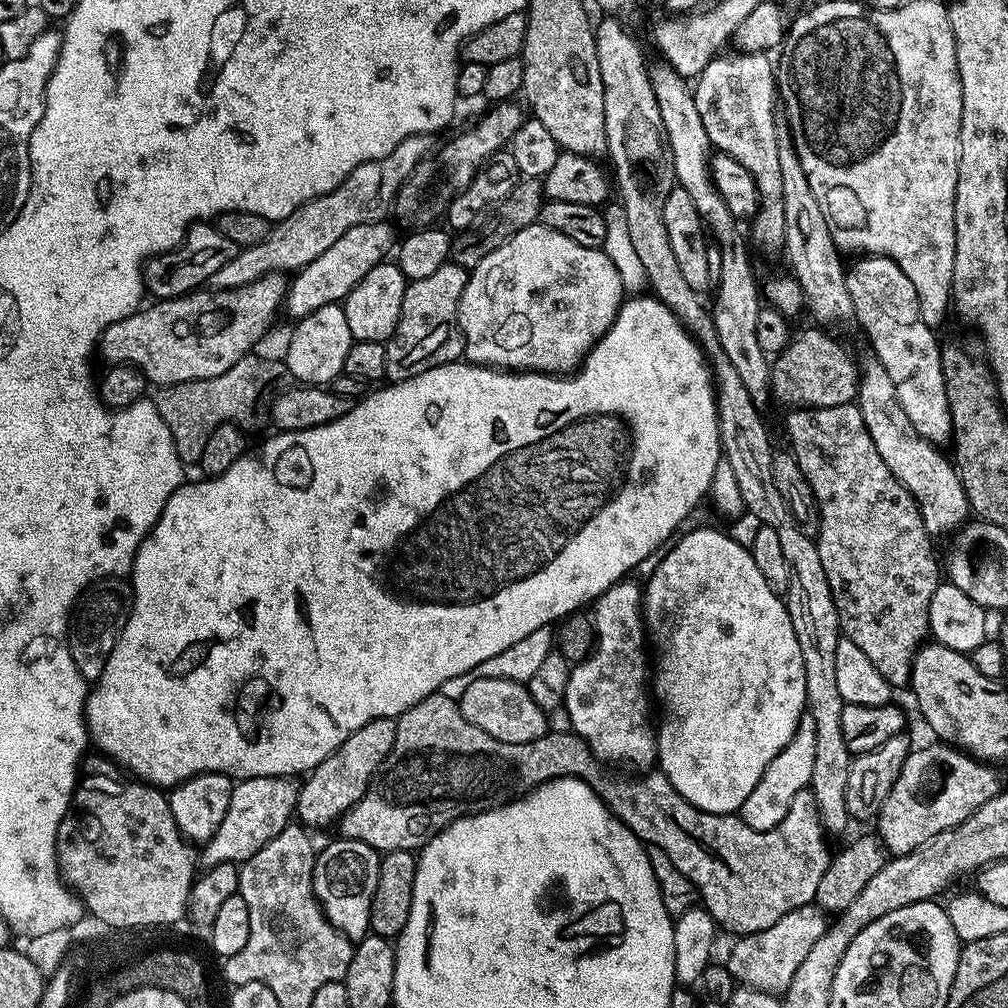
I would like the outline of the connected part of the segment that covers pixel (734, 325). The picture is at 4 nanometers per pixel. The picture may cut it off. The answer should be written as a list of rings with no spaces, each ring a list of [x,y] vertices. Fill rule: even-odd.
[[[732,248],[732,256],[728,256],[728,264],[724,264],[724,284],[715,281],[716,305],[711,305],[712,321],[718,330],[718,340],[722,342],[722,350],[734,370],[742,377],[746,390],[750,390],[750,398],[756,407],[764,410],[770,404],[772,391],[772,370],[769,357],[764,347],[758,342],[758,322],[762,318],[762,288],[756,285],[756,276],[752,273],[750,256],[740,256],[740,248]]]

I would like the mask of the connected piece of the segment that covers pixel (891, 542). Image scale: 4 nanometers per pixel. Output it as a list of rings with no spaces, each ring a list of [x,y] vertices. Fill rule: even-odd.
[[[855,403],[842,406],[830,406],[829,408],[802,408],[793,407],[788,416],[788,440],[790,451],[795,456],[802,474],[812,487],[812,493],[816,503],[820,506],[820,535],[815,537],[818,558],[822,558],[822,570],[826,570],[826,582],[830,582],[830,594],[834,598],[834,606],[838,610],[840,619],[840,631],[854,646],[862,649],[862,654],[874,662],[878,674],[886,678],[893,686],[909,683],[910,658],[916,655],[920,645],[929,639],[928,615],[930,614],[930,598],[934,598],[934,590],[942,583],[942,568],[936,565],[936,552],[932,549],[933,537],[929,536],[926,526],[922,522],[920,508],[916,499],[890,474],[890,466],[882,462],[882,454],[878,454],[878,446],[874,446],[874,438],[870,438],[870,430],[866,430],[866,422],[862,418],[859,407]]]

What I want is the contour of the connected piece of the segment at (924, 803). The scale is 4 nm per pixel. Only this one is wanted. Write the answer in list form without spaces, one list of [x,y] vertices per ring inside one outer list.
[[[943,742],[909,751],[878,817],[881,843],[892,856],[905,856],[938,834],[966,822],[974,810],[986,806],[1002,791],[999,774],[993,765]]]

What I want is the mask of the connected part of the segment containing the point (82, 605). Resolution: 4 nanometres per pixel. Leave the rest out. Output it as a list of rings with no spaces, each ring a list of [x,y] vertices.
[[[105,578],[91,585],[77,600],[70,617],[68,649],[85,682],[99,680],[102,670],[106,670],[110,650],[114,650],[114,642],[118,642],[130,613],[132,585],[124,578]]]

